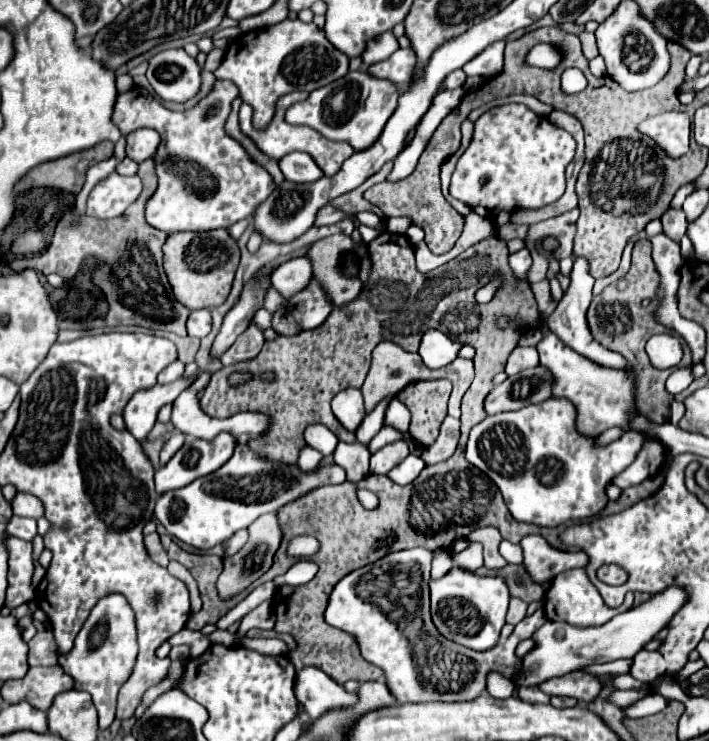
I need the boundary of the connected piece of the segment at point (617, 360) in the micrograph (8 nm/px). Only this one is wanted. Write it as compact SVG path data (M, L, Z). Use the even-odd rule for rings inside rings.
M576 256L576 258L574 258L572 272L570 272L570 286L564 290L564 296L562 296L562 300L558 302L558 308L554 310L554 314L546 318L546 324L548 324L550 332L554 332L566 346L570 346L572 350L576 350L576 352L580 352L582 356L590 358L592 362L596 362L596 364L600 364L600 366L608 366L608 368L626 368L628 362L626 362L618 352L612 352L612 350L604 348L602 344L598 344L598 342L590 336L590 330L588 330L588 326L586 326L586 310L588 310L590 300L592 300L592 286L594 286L594 278L590 276L588 260L582 258L582 256Z

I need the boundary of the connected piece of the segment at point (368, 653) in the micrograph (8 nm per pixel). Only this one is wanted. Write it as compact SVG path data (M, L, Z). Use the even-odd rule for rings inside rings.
M418 546L418 548L410 548L410 550L392 552L374 564L366 564L350 574L346 574L334 586L334 590L328 598L326 612L324 612L324 620L330 626L340 628L340 630L348 632L350 636L354 636L354 640L358 642L360 654L368 662L372 662L374 666L380 666L384 670L388 688L398 698L400 704L404 704L404 702L434 702L434 700L464 702L464 700L478 698L486 690L486 674L488 672L496 670L504 676L512 676L514 670L518 672L518 668L522 666L522 660L514 654L516 646L522 640L532 638L532 634L546 622L544 612L536 610L532 616L518 622L514 632L506 640L500 640L494 648L490 648L486 652L468 650L464 646L458 646L458 644L446 640L440 632L434 630L434 624L430 620L430 562L432 562L432 552ZM414 594L420 594L421 612L418 610L418 606L410 606L410 598Z

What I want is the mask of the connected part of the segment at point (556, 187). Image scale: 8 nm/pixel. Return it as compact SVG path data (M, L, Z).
M496 106L484 112L484 116L474 122L471 142L466 152L460 156L452 174L450 194L488 220L494 220L494 216L498 216L498 212L502 210L512 212L514 208L542 208L546 204L556 202L564 194L564 170L574 158L574 148L576 142L566 130L556 128L544 116L534 114L528 106Z

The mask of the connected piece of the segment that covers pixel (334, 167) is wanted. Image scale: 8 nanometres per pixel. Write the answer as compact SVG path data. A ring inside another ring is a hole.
M297 90L286 94L286 96L282 96L282 98L278 98L276 112L274 112L274 120L272 120L272 124L268 124L268 126L262 128L262 130L254 128L254 124L252 124L252 108L250 108L250 104L242 104L242 108L240 108L240 128L242 128L242 132L244 132L246 136L250 136L250 138L258 144L258 148L260 148L264 154L280 160L286 152L302 150L302 152L308 152L308 154L314 158L314 162L324 170L326 176L332 176L332 174L336 174L336 172L340 170L342 162L350 156L350 146L348 146L346 142L330 142L330 140L324 140L324 138L322 138L318 132L314 132L312 128L308 128L308 126L292 126L292 124L288 124L288 122L284 120L286 108L292 106L294 102L298 102L298 100L304 100L308 94L306 91Z

